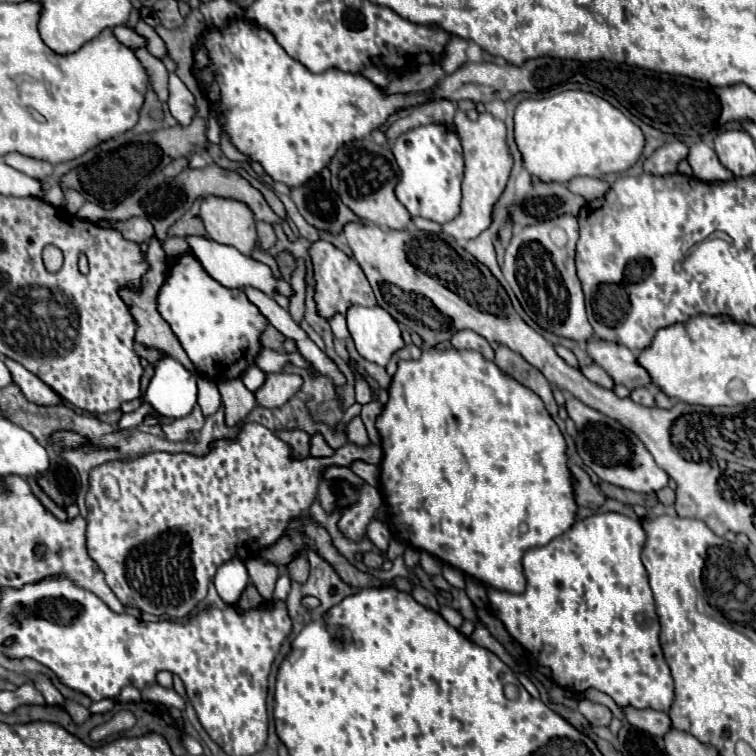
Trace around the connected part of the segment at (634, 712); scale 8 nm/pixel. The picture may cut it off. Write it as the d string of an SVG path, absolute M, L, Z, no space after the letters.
M626 707L626 709L622 709L622 713L634 727L638 727L642 731L648 731L654 737L664 737L672 729L668 713L662 713L662 711Z

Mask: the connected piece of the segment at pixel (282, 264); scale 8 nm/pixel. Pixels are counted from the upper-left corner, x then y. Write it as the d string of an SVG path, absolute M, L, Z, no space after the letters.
M282 251L282 253L276 255L276 263L278 263L278 269L280 269L280 277L282 277L284 281L290 281L294 269L298 267L296 257L294 257L290 251Z

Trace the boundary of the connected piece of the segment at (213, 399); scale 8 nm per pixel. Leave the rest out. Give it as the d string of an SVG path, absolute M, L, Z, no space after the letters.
M208 377L198 379L198 405L202 407L202 415L210 417L220 407L220 393L216 389L216 383Z

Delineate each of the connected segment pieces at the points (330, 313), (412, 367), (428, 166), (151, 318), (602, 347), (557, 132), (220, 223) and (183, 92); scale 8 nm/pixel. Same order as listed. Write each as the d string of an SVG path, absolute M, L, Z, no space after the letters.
M314 241L310 243L308 255L312 259L312 271L314 271L314 303L316 303L316 313L324 319L332 319L336 313L346 313L348 307L352 305L364 305L364 307L374 307L376 299L374 293L368 285L368 279L364 277L360 265L336 249L328 241Z
M424 349L422 357L418 361L400 361L398 371L392 377L392 385L388 389L388 403L382 411L382 415L376 421L376 427L382 437L382 491L386 495L388 513L390 513L390 525L396 529L396 537L408 543L414 549L424 549L432 553L434 557L442 559L444 563L456 567L458 571L464 571L472 575L474 579L492 585L500 591L510 593L522 593L524 591L524 573L522 573L522 555L524 551L532 547L548 545L554 537L562 535L576 517L576 503L572 499L572 479L568 479L568 467L566 467L566 441L558 429L558 425L552 421L548 411L544 409L542 399L532 393L528 387L520 385L512 377L504 375L492 361L486 361L478 351L436 351L436 349Z
M438 123L420 125L402 133L392 153L400 167L400 181L396 185L398 201L408 209L412 217L424 217L436 223L452 221L460 213L460 199L462 199L462 177L464 177L464 159L462 159L462 145L458 135Z
M152 239L152 241L148 243L148 263L150 263L152 271L148 271L148 275L144 277L144 289L142 289L142 293L128 295L128 291L124 291L124 299L128 299L128 305L132 307L132 315L136 315L136 323L138 323L136 343L140 343L140 345L144 345L144 347L148 347L148 349L158 349L158 351L162 351L164 355L176 357L188 371L198 373L196 365L190 361L190 357L188 357L186 351L182 349L178 337L172 333L168 321L164 321L162 315L160 315L160 311L158 311L158 301L156 301L156 299L158 299L158 293L160 293L160 289L162 289L162 285L164 285L164 281L166 281L166 271L168 271L168 267L166 267L166 253L164 253L164 249L160 247L160 243L158 243L156 239Z
M588 341L586 351L590 359L614 379L614 383L622 383L628 389L652 385L648 373L636 363L636 355L624 345L610 341Z
M564 91L554 97L530 97L520 101L514 113L514 141L522 153L526 171L544 183L568 183L580 175L604 177L606 173L622 173L638 161L644 147L642 131L622 111L616 111L616 107L612 107L608 101L588 95L586 91Z
M208 197L202 201L200 217L212 241L236 247L242 255L250 257L256 245L254 215L240 201Z
M162 57L162 63L166 65L168 69L168 91L170 91L170 97L168 97L168 109L172 113L172 117L180 123L180 125L188 125L192 121L192 115L196 113L194 109L194 95L186 89L186 85L176 77L174 69L174 61L170 57Z

